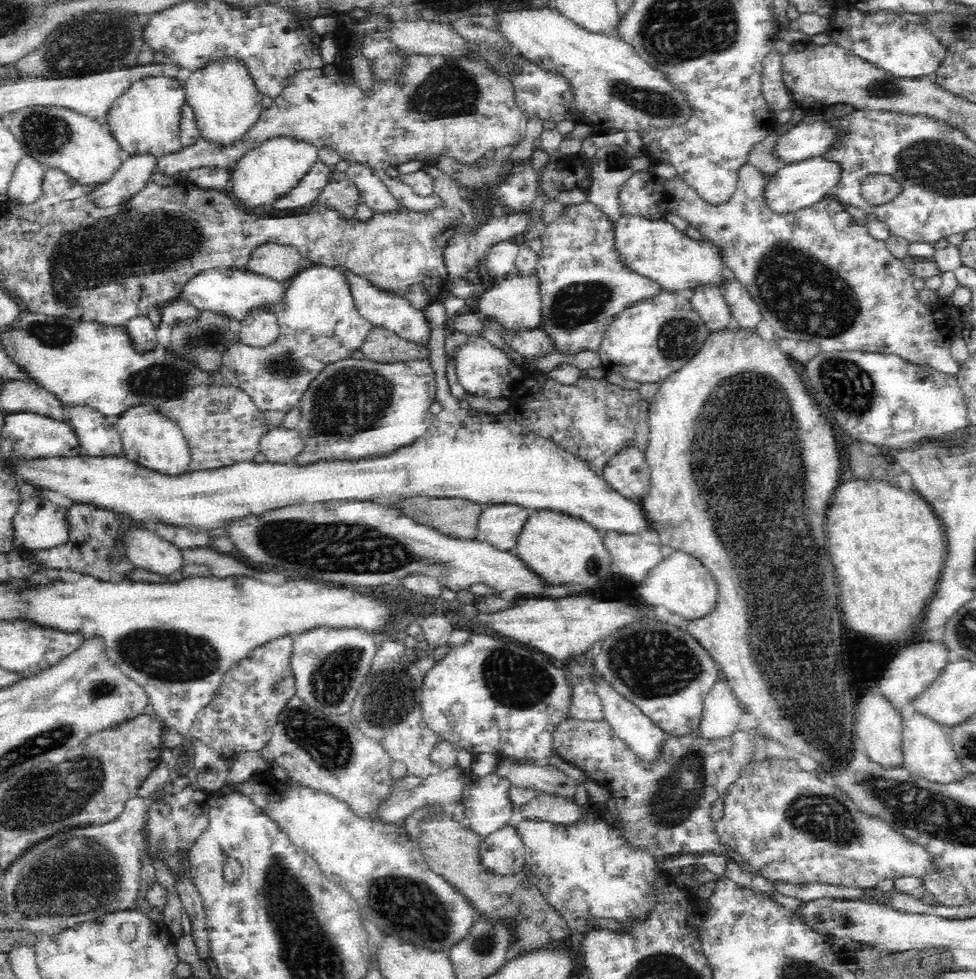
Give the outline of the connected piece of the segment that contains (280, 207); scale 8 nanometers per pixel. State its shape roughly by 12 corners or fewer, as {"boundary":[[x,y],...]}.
{"boundary":[[319,158],[271,203],[286,214],[315,203],[334,166]]}

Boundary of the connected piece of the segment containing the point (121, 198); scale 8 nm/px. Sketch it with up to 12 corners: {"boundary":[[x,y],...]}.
{"boundary":[[124,155],[94,193],[96,205],[123,204],[151,180],[160,157]]}

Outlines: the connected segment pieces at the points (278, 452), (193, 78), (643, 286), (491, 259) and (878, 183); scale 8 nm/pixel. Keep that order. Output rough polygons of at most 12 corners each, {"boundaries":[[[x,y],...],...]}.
{"boundaries":[[[270,426],[258,440],[270,464],[292,463],[304,441],[297,430]],[[235,54],[191,71],[184,85],[201,136],[236,140],[263,94]],[[600,205],[565,206],[535,273],[550,348],[597,351],[658,292]],[[516,239],[494,243],[484,258],[491,277],[517,270]],[[886,173],[866,176],[862,197],[886,206],[903,190]]]}

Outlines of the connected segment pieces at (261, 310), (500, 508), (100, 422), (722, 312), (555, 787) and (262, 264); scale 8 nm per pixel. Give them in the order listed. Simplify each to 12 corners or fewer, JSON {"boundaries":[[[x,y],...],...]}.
{"boundaries":[[[272,304],[242,318],[238,338],[264,346],[279,336]],[[481,504],[477,539],[512,551],[530,509]],[[62,404],[90,456],[120,456],[121,438],[91,406]],[[695,288],[691,303],[712,334],[733,327],[722,289]],[[500,760],[495,771],[514,786],[574,798],[578,780],[546,765],[518,767]],[[292,246],[254,247],[247,271],[286,283],[304,269]]]}

